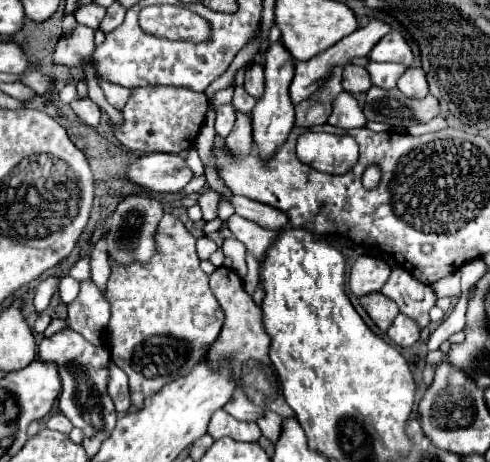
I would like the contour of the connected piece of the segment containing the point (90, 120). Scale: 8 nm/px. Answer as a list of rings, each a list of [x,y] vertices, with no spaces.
[[[75,99],[71,101],[71,107],[75,111],[75,115],[87,123],[89,127],[97,127],[101,123],[101,109],[91,101],[91,99]]]

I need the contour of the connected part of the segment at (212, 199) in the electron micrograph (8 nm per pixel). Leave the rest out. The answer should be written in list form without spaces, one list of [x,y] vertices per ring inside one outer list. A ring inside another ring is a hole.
[[[207,191],[199,197],[199,205],[201,205],[201,211],[203,211],[203,219],[205,221],[213,221],[217,218],[219,193],[217,191]]]

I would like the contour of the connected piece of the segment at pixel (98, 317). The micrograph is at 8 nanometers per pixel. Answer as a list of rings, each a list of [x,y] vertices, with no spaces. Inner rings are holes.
[[[93,281],[81,283],[79,297],[69,305],[69,327],[81,333],[95,347],[103,345],[105,327],[109,323],[109,303]]]

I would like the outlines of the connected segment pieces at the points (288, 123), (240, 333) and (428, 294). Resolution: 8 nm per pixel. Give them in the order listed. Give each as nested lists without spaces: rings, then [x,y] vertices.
[[[277,41],[265,53],[265,93],[257,101],[257,105],[253,107],[253,113],[251,113],[253,143],[255,143],[257,153],[261,155],[261,159],[267,159],[269,155],[273,155],[273,151],[277,151],[277,147],[281,147],[281,143],[285,143],[285,139],[289,137],[289,131],[293,129],[295,111],[293,111],[293,103],[289,99],[289,83],[291,83],[291,79],[293,79],[291,55]]]
[[[227,267],[215,269],[215,273],[211,275],[211,281],[209,281],[209,287],[225,313],[225,323],[221,327],[217,341],[209,347],[209,355],[213,357],[213,363],[217,363],[217,359],[229,355],[233,359],[231,361],[233,371],[239,379],[243,361],[259,361],[259,363],[269,361],[269,355],[267,355],[269,353],[269,335],[261,327],[261,309],[253,303],[251,295],[243,289],[243,281],[237,275],[237,271],[233,271],[233,269],[227,269]]]
[[[391,267],[391,275],[387,279],[387,285],[383,287],[383,293],[397,303],[403,315],[415,319],[419,327],[425,327],[429,323],[429,309],[437,301],[435,291],[429,285],[415,281],[413,275],[403,267]]]

